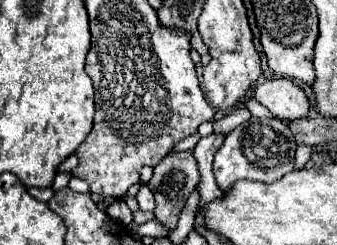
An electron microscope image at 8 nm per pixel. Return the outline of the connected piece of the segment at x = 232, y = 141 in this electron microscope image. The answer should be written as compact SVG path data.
M252 118L234 128L214 156L214 178L220 190L228 190L236 180L274 182L294 170L296 140L288 126L276 118Z

